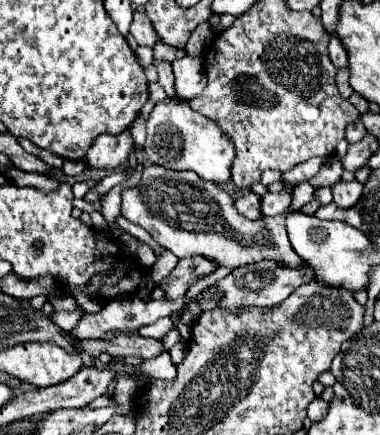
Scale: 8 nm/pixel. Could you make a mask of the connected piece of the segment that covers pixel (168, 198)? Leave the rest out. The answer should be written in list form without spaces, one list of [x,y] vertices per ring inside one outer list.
[[[148,165],[142,171],[140,183],[136,187],[122,191],[122,215],[132,223],[144,227],[156,243],[172,251],[178,259],[200,255],[204,259],[214,261],[218,267],[230,267],[230,269],[258,263],[262,259],[278,261],[278,265],[308,265],[294,253],[294,249],[290,249],[284,225],[286,215],[250,221],[238,213],[238,209],[234,207],[234,199],[218,183],[202,181],[194,171],[172,171],[166,167]]]

